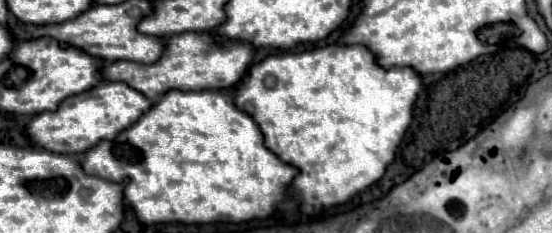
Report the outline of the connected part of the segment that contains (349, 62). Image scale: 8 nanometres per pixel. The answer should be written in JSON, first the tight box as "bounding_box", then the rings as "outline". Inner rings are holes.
{"bounding_box":[234,44,422,214],"outline":[[[330,44],[300,54],[274,54],[254,64],[250,68],[250,78],[240,84],[234,100],[242,112],[256,120],[264,134],[266,148],[282,162],[300,170],[288,188],[290,200],[298,202],[302,212],[318,214],[330,206],[348,202],[384,176],[386,166],[394,160],[396,148],[412,122],[412,110],[420,90],[422,78],[414,68],[394,66],[386,70],[362,44]],[[268,74],[278,80],[274,88],[262,84]]]}

